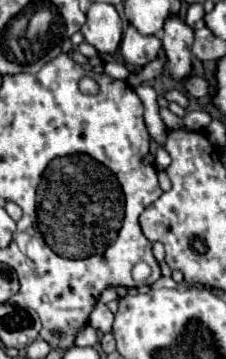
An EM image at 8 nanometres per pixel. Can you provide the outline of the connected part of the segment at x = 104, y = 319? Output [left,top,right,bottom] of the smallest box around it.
[89,303,114,333]

